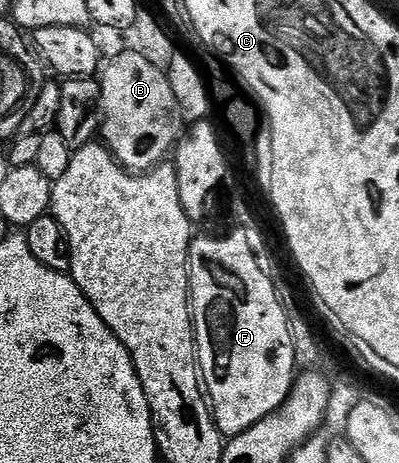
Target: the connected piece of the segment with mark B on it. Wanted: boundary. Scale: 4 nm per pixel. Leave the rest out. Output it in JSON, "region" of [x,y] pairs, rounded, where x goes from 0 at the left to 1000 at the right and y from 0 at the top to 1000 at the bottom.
{"region":[[[308,108],[273,136],[268,130],[246,162],[256,300],[308,361],[333,374],[368,374],[398,367],[419,346],[411,341],[421,333],[424,341],[454,307],[451,220],[414,151],[366,132],[351,112]]]}

